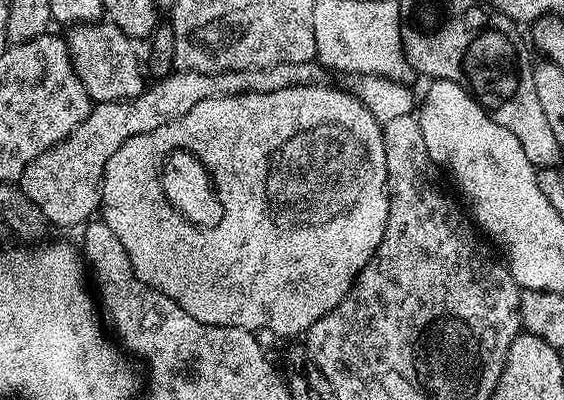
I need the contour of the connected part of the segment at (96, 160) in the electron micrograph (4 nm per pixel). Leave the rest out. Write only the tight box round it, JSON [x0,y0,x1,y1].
[19,60,326,228]

